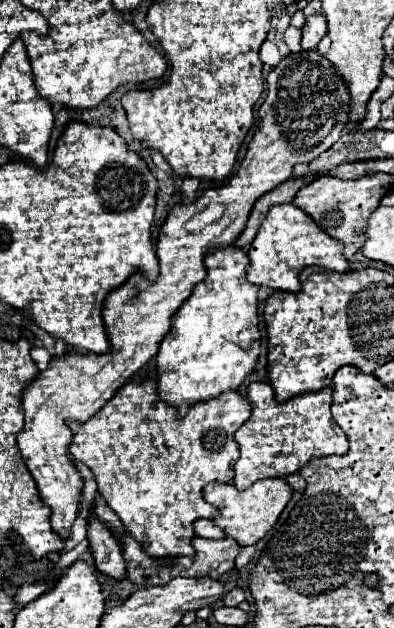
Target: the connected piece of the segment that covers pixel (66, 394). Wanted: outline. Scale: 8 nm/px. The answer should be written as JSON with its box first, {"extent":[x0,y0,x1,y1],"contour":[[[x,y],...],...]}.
{"extent":[17,50,351,538],"contour":[[[317,50],[289,54],[271,68],[267,76],[267,98],[259,108],[261,122],[241,168],[223,188],[211,188],[211,192],[203,192],[193,204],[179,204],[169,212],[161,232],[177,236],[167,236],[157,242],[160,272],[155,282],[147,284],[141,276],[129,278],[129,282],[105,300],[103,320],[113,350],[107,354],[67,352],[63,358],[53,358],[49,368],[27,386],[23,392],[25,428],[17,438],[17,446],[39,486],[43,502],[53,510],[51,524],[61,538],[69,538],[71,534],[69,530],[75,522],[83,488],[81,476],[67,458],[72,434],[65,420],[87,420],[93,416],[133,372],[141,370],[157,354],[161,338],[171,328],[171,316],[189,298],[193,286],[207,276],[203,266],[205,254],[229,246],[243,232],[255,200],[287,182],[297,162],[311,162],[329,150],[349,122],[349,112],[351,94],[347,82]]]}

